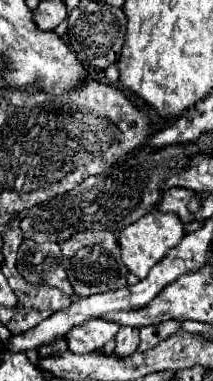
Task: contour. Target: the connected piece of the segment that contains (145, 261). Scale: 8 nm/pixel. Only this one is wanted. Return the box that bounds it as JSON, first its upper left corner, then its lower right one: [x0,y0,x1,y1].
[117,210,185,278]

